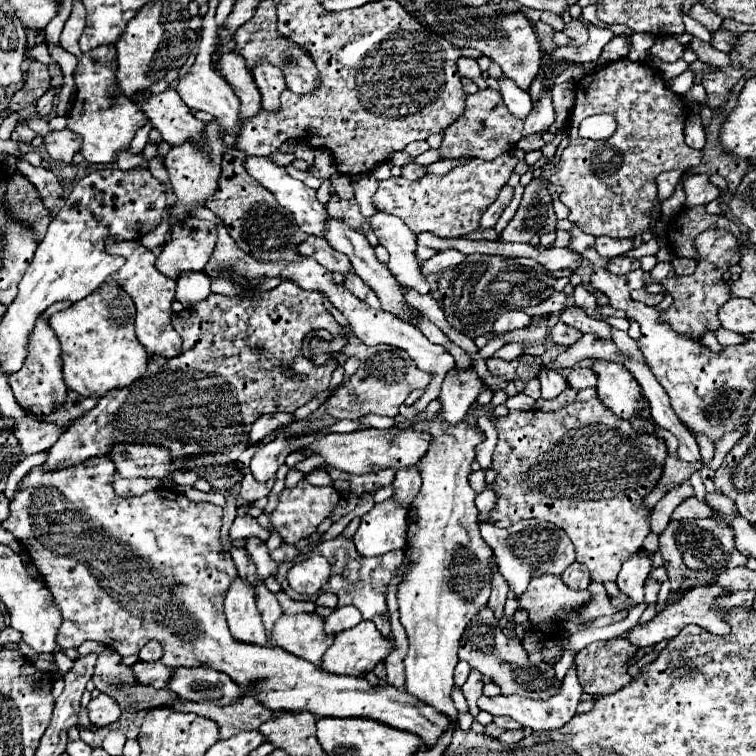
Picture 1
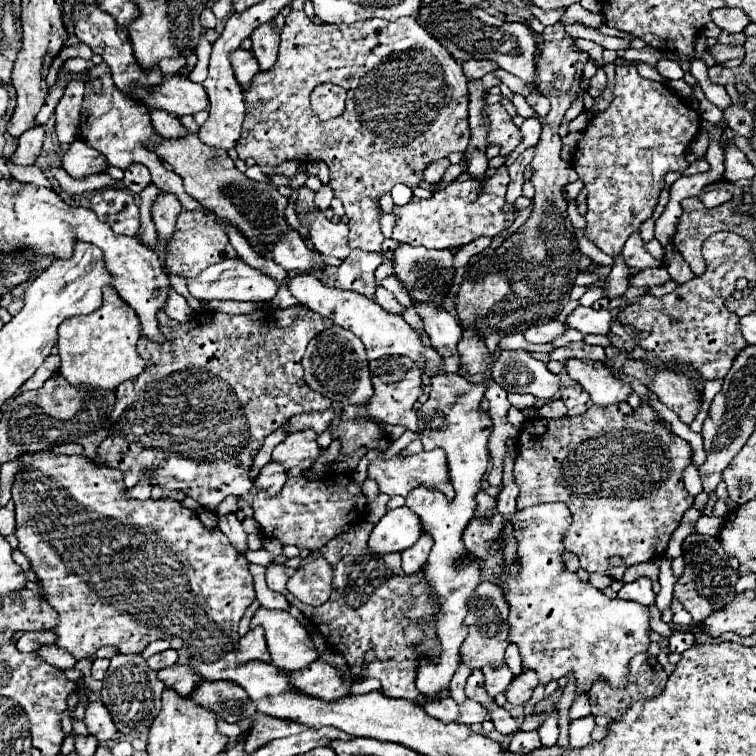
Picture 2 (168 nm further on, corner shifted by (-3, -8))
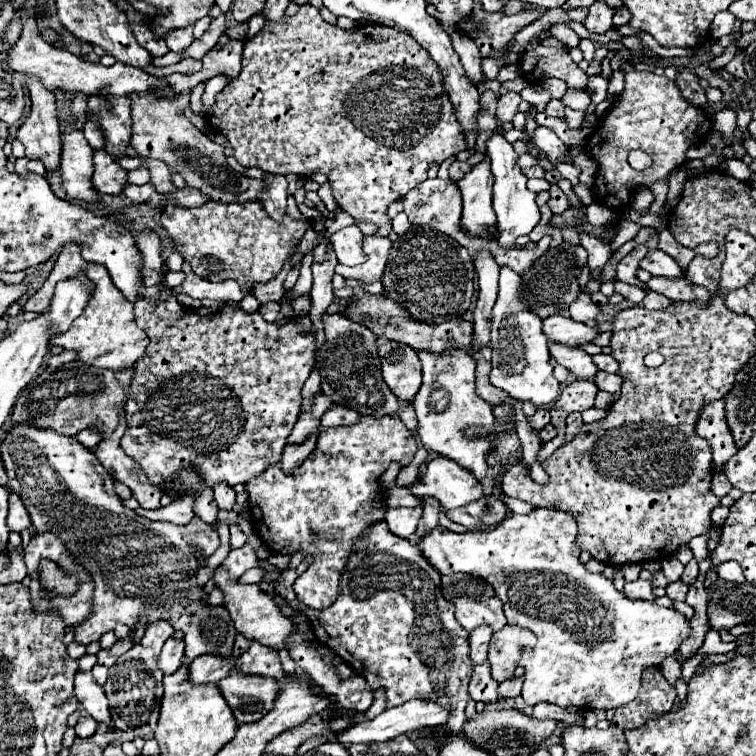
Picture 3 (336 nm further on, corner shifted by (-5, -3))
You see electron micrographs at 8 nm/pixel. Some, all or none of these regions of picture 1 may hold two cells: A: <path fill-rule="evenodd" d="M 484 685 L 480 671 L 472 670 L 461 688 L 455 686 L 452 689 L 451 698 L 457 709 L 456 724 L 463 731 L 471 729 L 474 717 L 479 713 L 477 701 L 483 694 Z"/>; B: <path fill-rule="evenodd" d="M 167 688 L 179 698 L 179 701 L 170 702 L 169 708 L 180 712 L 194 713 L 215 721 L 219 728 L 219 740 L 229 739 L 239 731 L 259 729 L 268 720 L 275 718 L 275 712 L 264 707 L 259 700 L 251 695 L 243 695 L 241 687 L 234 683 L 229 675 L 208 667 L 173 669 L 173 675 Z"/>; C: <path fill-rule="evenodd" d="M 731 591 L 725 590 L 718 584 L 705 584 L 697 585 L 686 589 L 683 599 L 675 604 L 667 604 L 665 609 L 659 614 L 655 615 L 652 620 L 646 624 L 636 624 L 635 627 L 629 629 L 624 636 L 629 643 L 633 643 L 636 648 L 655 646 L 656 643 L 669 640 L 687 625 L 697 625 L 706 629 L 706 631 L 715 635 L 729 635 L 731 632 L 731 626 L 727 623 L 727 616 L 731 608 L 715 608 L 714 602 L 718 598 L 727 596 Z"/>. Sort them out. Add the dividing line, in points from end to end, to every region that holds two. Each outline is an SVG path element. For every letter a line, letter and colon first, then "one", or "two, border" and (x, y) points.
A: two, border (461, 688), (460, 690), (467, 703), (468, 710), (474, 716)
B: two, border (243, 696), (233, 703), (222, 706), (208, 701), (179, 700)
C: one

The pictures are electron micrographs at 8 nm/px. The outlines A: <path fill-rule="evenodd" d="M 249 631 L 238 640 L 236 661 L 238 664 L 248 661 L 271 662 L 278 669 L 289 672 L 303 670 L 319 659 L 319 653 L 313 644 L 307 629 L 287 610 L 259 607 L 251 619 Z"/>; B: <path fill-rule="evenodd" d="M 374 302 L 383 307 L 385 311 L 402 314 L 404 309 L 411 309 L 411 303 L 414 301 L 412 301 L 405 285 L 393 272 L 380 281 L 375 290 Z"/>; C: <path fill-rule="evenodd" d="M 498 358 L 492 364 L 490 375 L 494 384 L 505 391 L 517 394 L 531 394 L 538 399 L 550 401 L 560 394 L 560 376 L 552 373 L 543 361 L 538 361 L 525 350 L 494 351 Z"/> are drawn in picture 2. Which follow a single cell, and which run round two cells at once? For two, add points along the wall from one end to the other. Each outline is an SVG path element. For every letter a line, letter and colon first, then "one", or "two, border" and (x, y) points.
A: two, border (250, 628), (258, 624), (262, 627), (270, 661)
B: two, border (379, 285), (386, 288), (404, 308)
C: one

